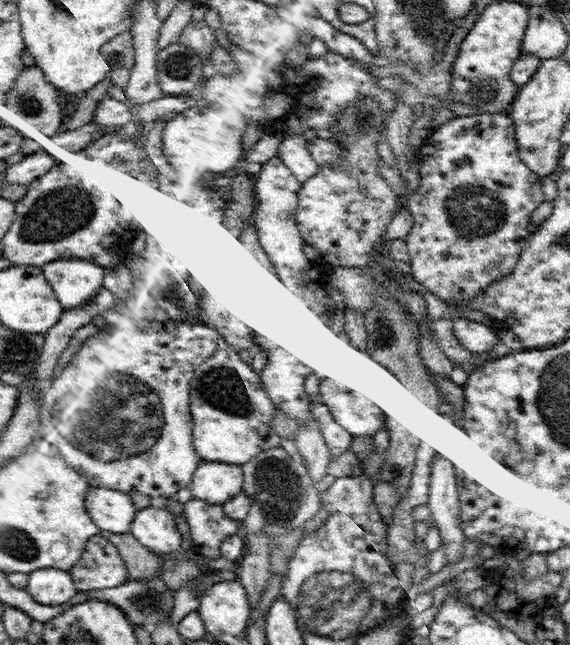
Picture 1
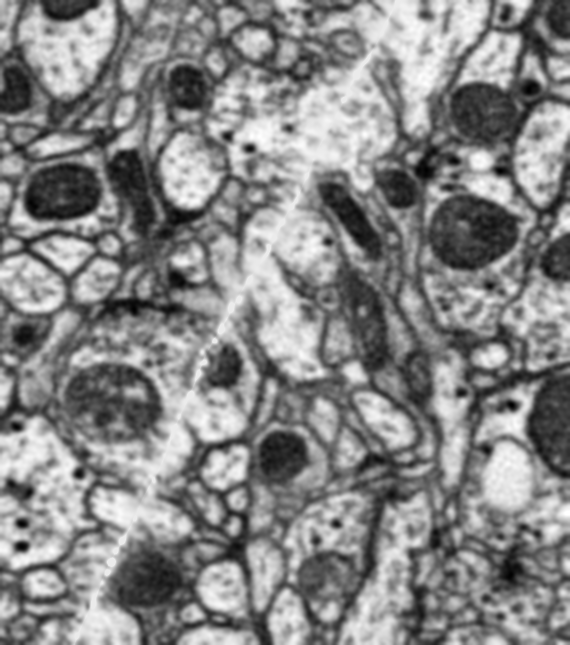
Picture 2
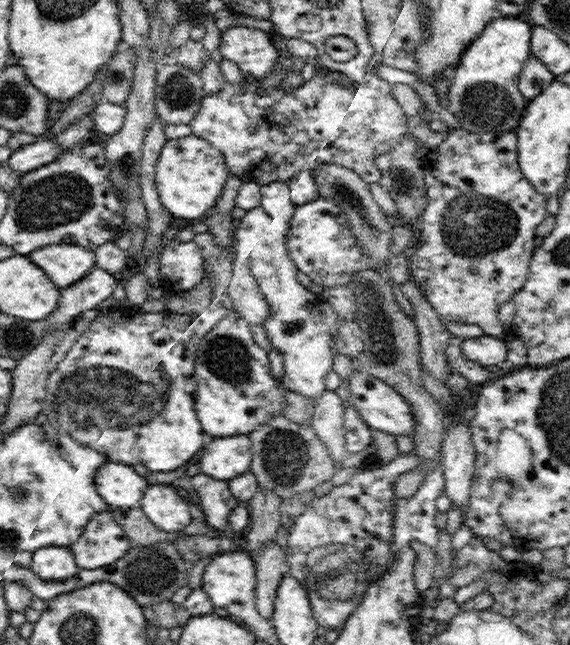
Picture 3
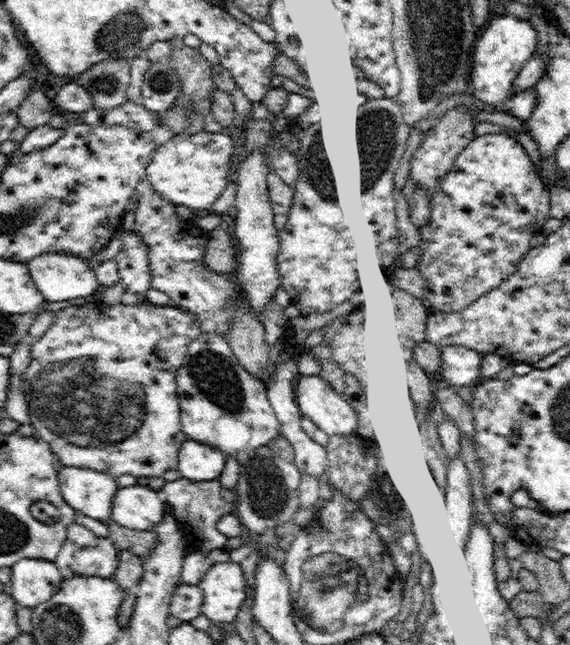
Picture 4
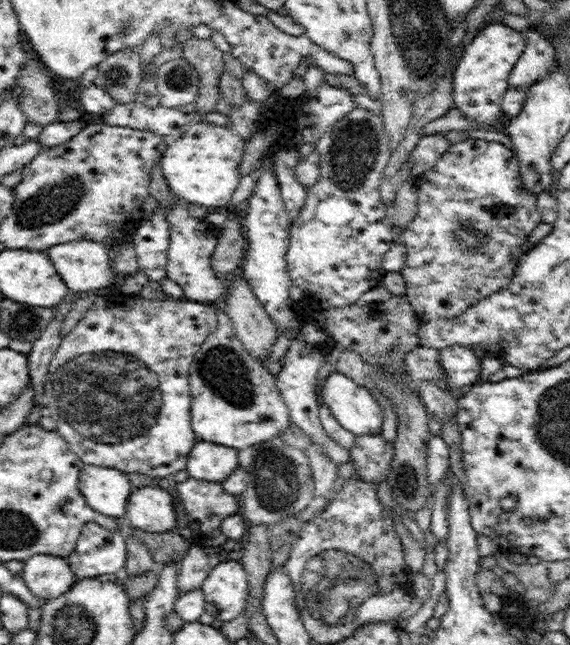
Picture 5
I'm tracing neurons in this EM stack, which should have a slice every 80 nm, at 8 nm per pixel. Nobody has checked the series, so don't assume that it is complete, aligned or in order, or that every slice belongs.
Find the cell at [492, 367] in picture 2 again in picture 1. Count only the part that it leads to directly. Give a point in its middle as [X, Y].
[480, 339]

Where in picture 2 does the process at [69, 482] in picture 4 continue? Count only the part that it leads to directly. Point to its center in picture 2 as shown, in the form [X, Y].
[111, 506]

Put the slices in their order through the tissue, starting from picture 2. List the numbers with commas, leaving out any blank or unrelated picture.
2, 3, 1, 5, 4

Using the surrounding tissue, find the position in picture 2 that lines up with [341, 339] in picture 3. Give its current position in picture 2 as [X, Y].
[336, 346]

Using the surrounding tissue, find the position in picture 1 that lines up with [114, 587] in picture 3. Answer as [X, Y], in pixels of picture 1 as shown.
[110, 613]

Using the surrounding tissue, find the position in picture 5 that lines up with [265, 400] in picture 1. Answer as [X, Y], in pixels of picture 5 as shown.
[275, 403]

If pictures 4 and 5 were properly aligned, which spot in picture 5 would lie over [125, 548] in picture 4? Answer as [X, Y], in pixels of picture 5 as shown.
[135, 545]

